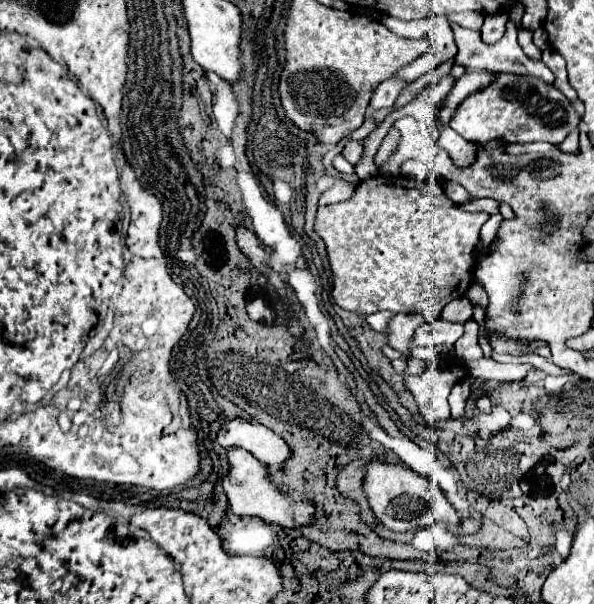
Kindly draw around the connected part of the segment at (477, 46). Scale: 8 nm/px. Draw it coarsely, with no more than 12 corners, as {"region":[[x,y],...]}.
{"region":[[510,18],[496,44],[480,32],[450,25],[466,70],[514,72],[548,84],[554,74],[534,62],[516,40]]}

